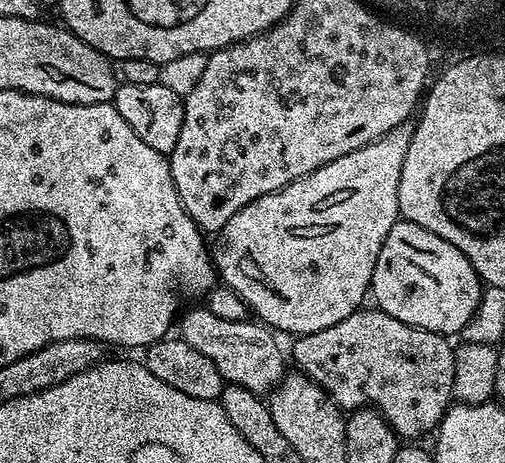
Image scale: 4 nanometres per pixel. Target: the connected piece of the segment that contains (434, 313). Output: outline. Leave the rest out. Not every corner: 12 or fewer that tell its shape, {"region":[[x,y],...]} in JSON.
{"region":[[400,221],[377,253],[374,306],[452,337],[484,284],[457,245]]}

